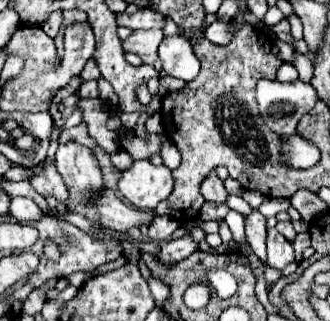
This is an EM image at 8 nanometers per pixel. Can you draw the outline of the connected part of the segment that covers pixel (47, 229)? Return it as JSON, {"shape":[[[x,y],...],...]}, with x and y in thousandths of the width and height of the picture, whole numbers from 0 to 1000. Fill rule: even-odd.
{"shape":[[[127,667],[127,673],[121,673],[121,685],[103,685],[103,692],[91,692],[88,698],[121,723],[115,754],[97,766],[97,785],[121,798],[121,822],[115,822],[109,847],[103,847],[103,854],[97,854],[97,860],[91,860],[91,866],[67,885],[67,910],[79,910],[79,922],[85,922],[103,897],[127,891],[127,885],[133,885],[139,872],[152,872],[152,866],[194,866],[194,860],[212,860],[218,847],[279,847],[279,841],[285,841],[285,835],[297,835],[303,822],[321,822],[327,810],[345,810],[345,804],[358,798],[352,766],[297,760],[291,748],[267,741],[267,729],[261,729],[261,723],[236,717],[224,698],[206,698],[206,692],[176,685],[176,679],[164,679],[164,673]],[[145,735],[152,735],[158,748],[170,748],[170,754],[182,760],[182,773],[194,779],[194,791],[188,791],[182,816],[152,816],[152,810],[127,791],[127,760],[133,760],[133,748],[139,748]]]}

